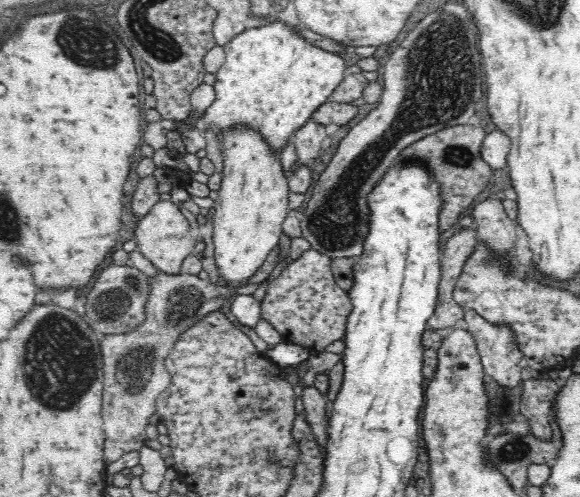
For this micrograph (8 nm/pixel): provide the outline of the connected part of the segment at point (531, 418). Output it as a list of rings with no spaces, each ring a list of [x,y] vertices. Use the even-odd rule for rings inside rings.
[[[545,375],[538,379],[523,380],[520,416],[528,420],[534,435],[542,440],[551,439],[554,430],[553,400],[560,389],[558,384]]]

